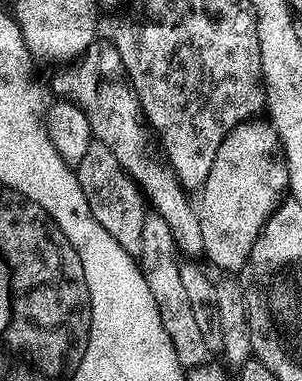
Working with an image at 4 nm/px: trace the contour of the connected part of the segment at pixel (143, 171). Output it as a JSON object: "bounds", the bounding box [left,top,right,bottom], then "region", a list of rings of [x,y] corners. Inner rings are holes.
{"bounds":[50,38,204,259],"region":[[[113,38],[95,41],[74,62],[59,66],[50,81],[54,96],[73,102],[85,113],[91,136],[108,147],[126,172],[137,182],[151,210],[168,223],[179,252],[188,259],[204,255],[203,232],[197,208],[191,205],[187,190],[162,159],[156,159],[149,149],[152,135],[145,123],[142,107],[134,88],[125,79],[125,69]],[[74,73],[74,77],[70,77]]]}

